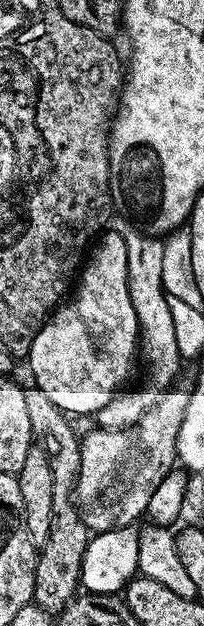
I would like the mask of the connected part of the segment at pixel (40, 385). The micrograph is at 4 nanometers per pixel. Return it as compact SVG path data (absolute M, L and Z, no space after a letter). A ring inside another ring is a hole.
M106 231L93 249L77 278L74 301L59 304L47 317L28 358L33 384L67 415L101 411L125 386L134 369L134 356L140 353L138 320L132 311L132 295L128 295L124 239L117 231Z

